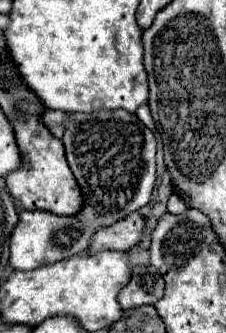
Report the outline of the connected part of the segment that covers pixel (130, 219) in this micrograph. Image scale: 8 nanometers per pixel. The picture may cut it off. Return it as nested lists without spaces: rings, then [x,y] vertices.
[[[137,211],[121,219],[121,223],[115,223],[111,227],[97,231],[97,235],[93,235],[93,241],[87,253],[97,253],[101,249],[129,251],[133,245],[141,241],[143,231],[145,231],[145,217]]]

